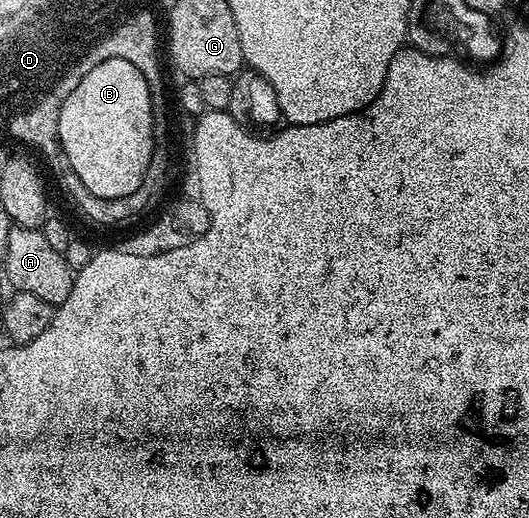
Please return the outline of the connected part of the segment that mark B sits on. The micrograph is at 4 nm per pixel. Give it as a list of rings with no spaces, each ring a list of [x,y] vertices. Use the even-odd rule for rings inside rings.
[[[108,59],[91,68],[61,106],[56,137],[67,169],[78,174],[86,188],[100,197],[130,196],[144,184],[152,156],[151,92],[139,69],[124,59]]]

